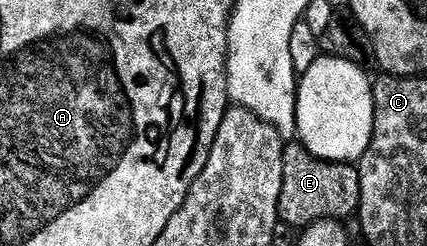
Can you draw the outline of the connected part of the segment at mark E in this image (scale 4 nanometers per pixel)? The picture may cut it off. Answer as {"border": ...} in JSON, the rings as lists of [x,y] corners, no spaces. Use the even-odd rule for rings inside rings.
{"border":[[[292,141],[284,149],[284,180],[280,194],[280,219],[303,229],[321,217],[350,216],[360,206],[357,168],[351,163],[330,163],[314,157],[303,143]],[[293,142],[293,143],[292,143]]]}

